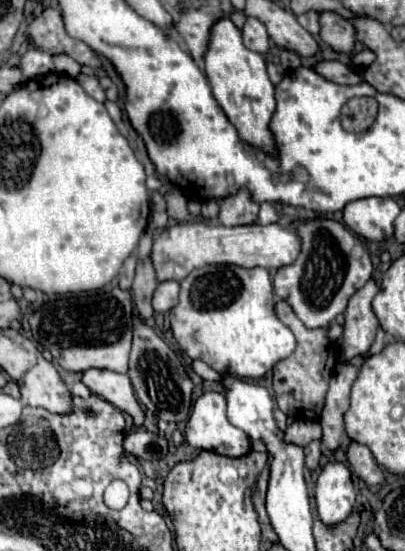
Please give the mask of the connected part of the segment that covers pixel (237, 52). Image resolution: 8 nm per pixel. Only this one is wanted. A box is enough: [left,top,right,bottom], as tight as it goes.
[204,17,276,155]

